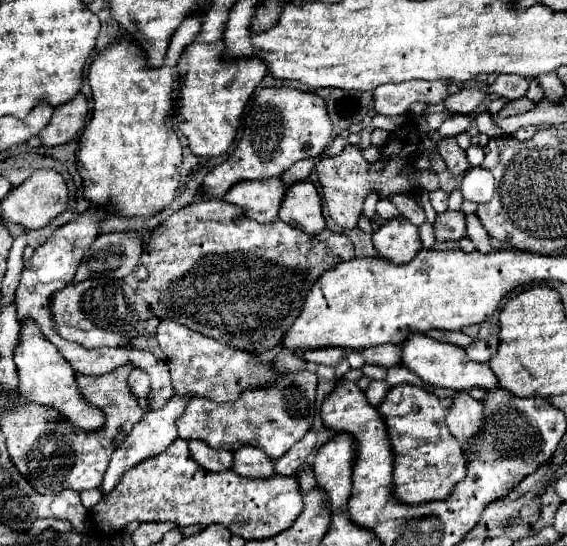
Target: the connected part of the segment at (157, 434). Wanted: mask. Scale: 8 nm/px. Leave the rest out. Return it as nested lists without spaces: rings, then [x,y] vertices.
[[[174,394],[162,408],[146,412],[146,416],[132,428],[132,432],[128,434],[128,438],[112,454],[110,466],[108,466],[108,470],[104,474],[104,482],[102,482],[102,492],[104,494],[108,494],[108,492],[114,490],[114,486],[118,484],[122,472],[126,472],[130,466],[134,466],[134,464],[138,464],[138,462],[142,462],[142,460],[146,460],[146,458],[150,458],[154,454],[160,454],[162,450],[166,450],[170,446],[170,442],[174,442],[178,438],[178,434],[176,434],[176,420],[184,414],[188,400],[190,400],[190,396],[184,398],[184,396]]]

